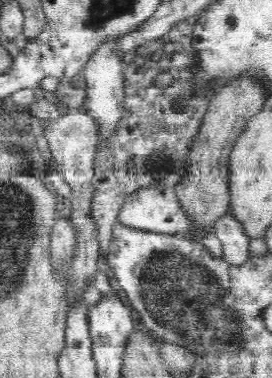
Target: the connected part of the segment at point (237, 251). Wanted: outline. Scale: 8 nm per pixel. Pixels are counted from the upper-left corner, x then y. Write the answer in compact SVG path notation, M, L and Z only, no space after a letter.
M229 209L218 217L212 225L213 232L222 244L222 256L231 263L241 263L249 253L251 237L246 233L244 224L234 216L234 210Z

